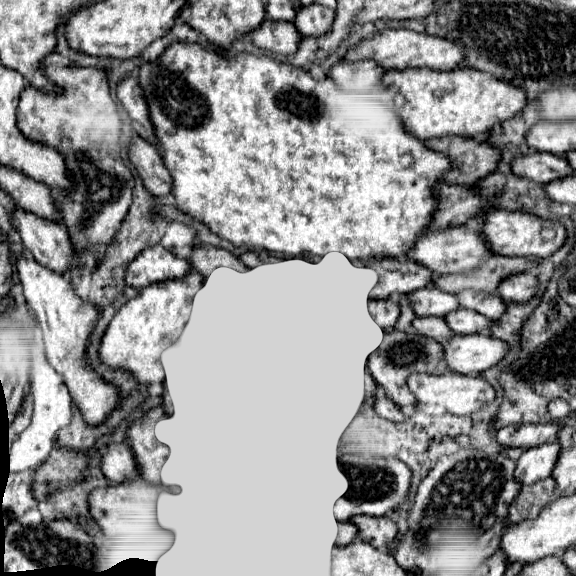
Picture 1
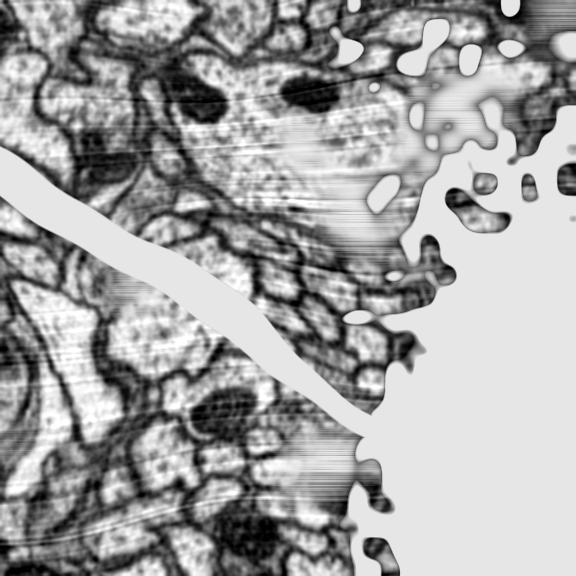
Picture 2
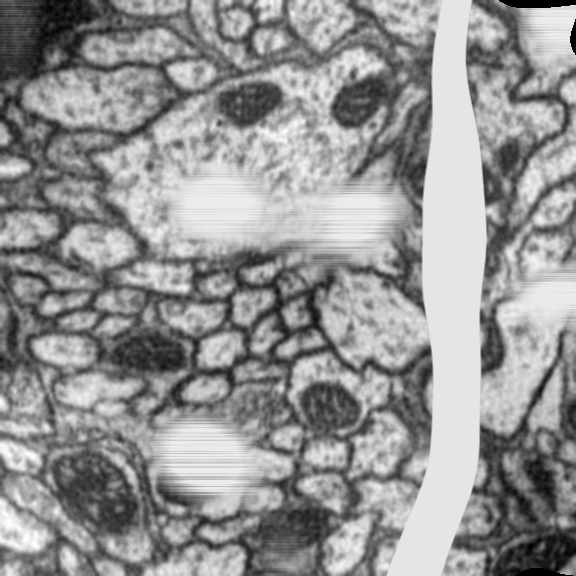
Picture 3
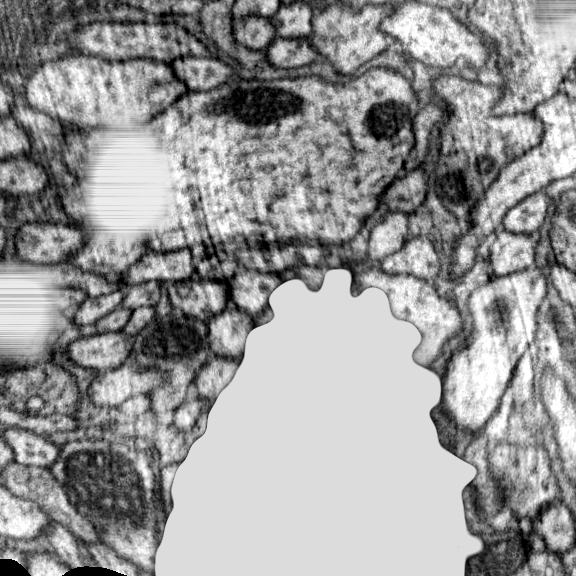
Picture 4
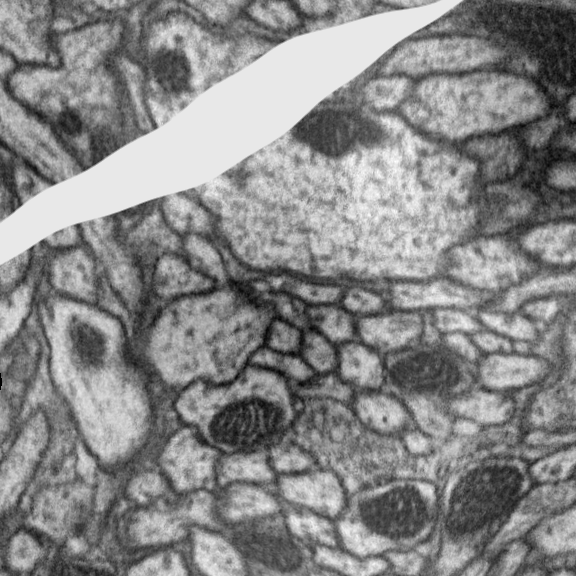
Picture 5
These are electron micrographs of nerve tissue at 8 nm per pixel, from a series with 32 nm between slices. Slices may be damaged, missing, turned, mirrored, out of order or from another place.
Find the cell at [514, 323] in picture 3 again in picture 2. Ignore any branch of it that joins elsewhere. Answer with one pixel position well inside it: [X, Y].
[67, 327]

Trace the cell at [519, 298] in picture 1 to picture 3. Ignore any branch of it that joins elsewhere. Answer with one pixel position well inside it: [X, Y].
[22, 286]

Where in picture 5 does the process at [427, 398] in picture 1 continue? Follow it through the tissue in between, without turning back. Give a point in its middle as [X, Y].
[492, 409]

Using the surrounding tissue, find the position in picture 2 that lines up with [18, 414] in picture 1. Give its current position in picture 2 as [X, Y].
[18, 431]

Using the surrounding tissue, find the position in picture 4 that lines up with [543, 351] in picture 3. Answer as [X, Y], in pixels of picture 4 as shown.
[519, 326]

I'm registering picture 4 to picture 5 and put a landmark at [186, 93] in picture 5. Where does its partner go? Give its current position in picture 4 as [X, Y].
[370, 138]

